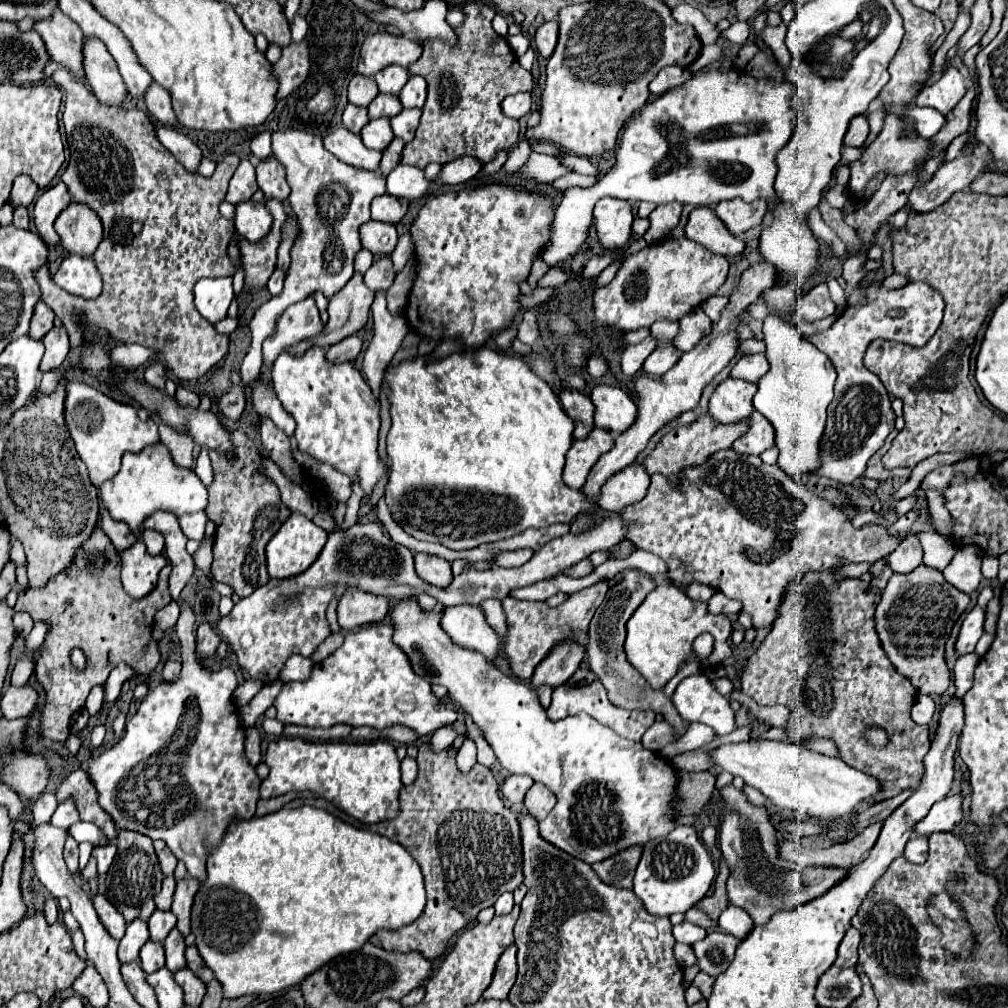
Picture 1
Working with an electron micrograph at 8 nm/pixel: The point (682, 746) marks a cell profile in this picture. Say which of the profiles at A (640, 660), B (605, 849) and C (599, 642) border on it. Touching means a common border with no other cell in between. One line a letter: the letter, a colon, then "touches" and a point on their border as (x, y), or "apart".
A: apart
B: touches (663, 757)
C: touches (685, 732)

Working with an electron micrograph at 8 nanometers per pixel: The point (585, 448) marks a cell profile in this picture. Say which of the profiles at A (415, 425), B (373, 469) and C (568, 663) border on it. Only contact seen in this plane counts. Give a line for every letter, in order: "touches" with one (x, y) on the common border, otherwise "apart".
A: touches (563, 469)
B: apart
C: apart

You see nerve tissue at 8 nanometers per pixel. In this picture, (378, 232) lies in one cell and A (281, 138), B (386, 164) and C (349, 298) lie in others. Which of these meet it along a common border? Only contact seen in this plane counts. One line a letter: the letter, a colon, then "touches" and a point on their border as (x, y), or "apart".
A: touches (359, 233)
B: apart
C: apart

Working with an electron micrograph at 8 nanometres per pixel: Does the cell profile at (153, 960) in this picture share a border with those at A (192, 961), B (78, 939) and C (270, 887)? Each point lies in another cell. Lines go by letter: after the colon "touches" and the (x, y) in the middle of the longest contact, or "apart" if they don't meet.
A: apart
B: apart
C: apart

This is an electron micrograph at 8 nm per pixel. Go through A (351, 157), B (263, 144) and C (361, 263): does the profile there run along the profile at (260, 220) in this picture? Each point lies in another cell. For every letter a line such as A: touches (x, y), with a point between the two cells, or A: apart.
A: apart
B: apart
C: apart

